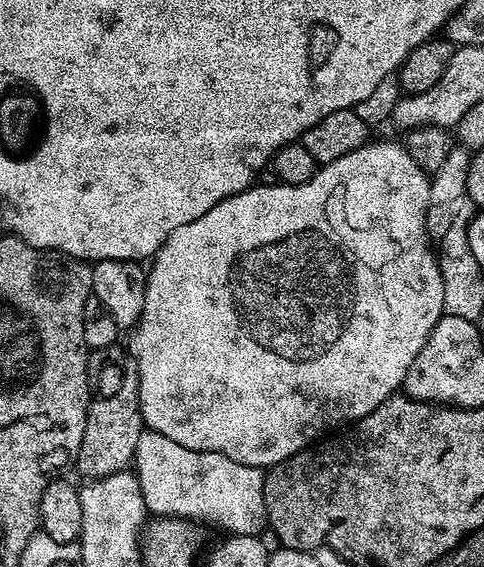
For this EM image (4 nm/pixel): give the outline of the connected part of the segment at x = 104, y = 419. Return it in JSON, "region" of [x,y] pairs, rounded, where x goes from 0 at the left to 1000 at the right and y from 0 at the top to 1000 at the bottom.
{"region":[[[271,647],[254,658],[246,681],[223,700],[190,705],[180,721],[176,767],[167,774],[159,818],[174,843],[223,841],[256,832],[277,815],[283,778],[300,751],[287,716],[287,654]]]}

